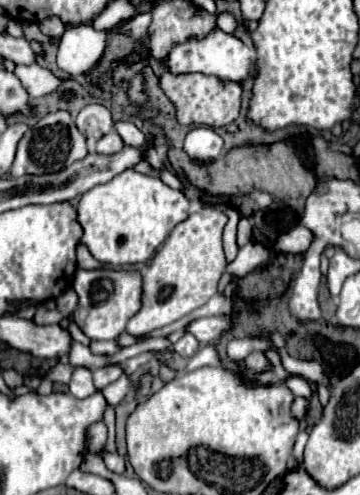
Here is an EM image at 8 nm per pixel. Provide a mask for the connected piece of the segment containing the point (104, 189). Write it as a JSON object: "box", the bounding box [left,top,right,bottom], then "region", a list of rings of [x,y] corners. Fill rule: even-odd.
{"box":[77,169,189,265],"region":[[[125,169],[109,183],[89,189],[77,207],[77,223],[83,227],[81,243],[101,263],[135,265],[153,257],[171,229],[187,217],[189,201],[181,191],[171,189],[159,177]]]}

